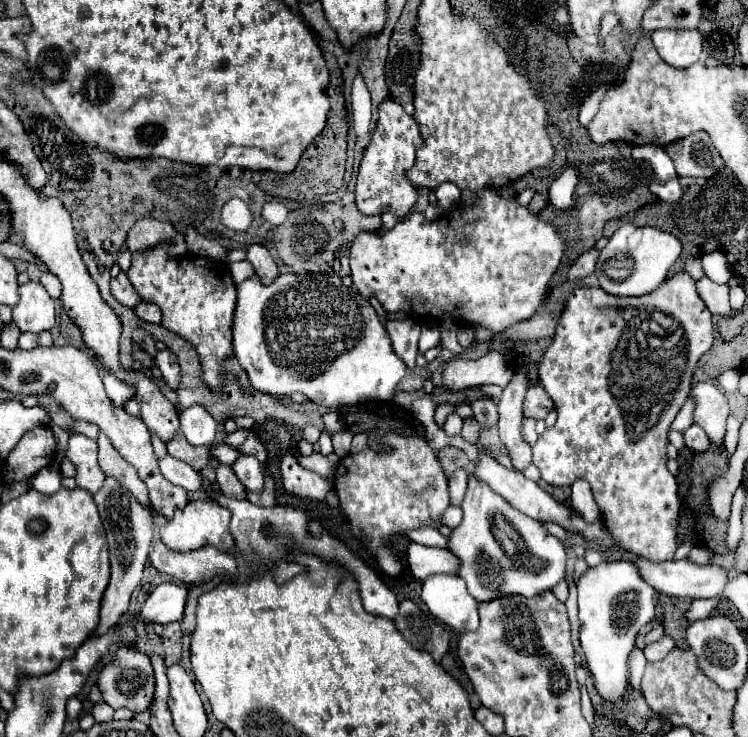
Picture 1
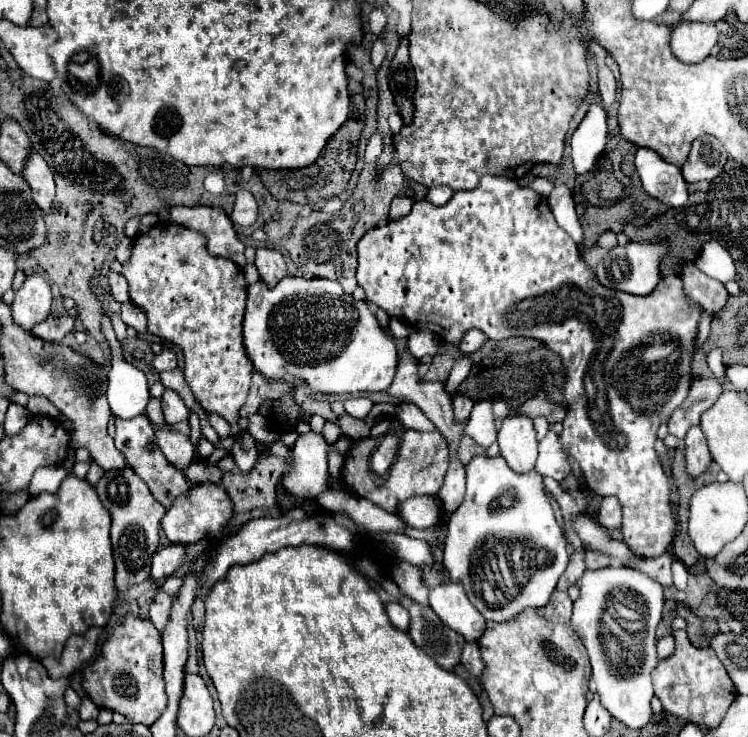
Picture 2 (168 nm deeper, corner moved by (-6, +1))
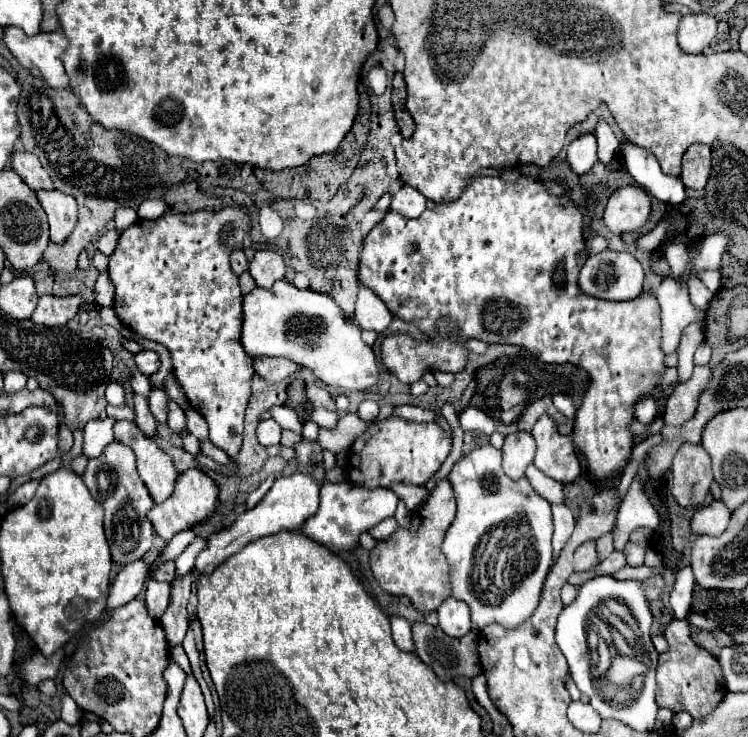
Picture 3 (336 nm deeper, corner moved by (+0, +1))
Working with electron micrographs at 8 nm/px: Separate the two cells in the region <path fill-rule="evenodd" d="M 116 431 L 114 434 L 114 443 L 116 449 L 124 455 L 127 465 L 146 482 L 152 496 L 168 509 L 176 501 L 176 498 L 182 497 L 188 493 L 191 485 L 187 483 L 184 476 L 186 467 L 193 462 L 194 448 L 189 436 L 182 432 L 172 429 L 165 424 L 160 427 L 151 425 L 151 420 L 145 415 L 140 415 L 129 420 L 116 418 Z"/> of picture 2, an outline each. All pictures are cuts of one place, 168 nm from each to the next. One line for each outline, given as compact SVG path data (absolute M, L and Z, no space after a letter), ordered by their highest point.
M140 415L129 420L116 418L116 431L114 434L114 443L116 449L124 455L127 465L146 482L148 489L152 492L152 496L168 509L176 501L176 498L182 497L188 493L191 485L187 483L187 478L182 471L168 461L166 455L158 447L158 442L154 435L151 420L145 415Z
M165 424L160 427L153 427L154 435L158 442L158 447L166 458L175 468L185 473L186 467L193 462L194 448L189 436L185 436L182 432L172 429L171 426Z

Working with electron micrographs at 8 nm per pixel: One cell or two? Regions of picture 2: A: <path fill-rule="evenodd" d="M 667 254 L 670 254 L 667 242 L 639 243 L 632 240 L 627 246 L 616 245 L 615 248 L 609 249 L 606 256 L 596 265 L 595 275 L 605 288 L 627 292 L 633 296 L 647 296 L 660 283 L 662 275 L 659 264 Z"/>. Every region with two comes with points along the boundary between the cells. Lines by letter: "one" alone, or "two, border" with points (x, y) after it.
A: one

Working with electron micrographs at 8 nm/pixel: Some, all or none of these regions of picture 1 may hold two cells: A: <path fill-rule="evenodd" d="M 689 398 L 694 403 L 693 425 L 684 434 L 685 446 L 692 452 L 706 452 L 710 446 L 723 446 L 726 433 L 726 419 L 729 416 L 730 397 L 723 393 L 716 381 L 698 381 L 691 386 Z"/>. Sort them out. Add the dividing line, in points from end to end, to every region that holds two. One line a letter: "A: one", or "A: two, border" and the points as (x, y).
A: two, border (693, 424), (697, 424), (706, 433), (712, 444)

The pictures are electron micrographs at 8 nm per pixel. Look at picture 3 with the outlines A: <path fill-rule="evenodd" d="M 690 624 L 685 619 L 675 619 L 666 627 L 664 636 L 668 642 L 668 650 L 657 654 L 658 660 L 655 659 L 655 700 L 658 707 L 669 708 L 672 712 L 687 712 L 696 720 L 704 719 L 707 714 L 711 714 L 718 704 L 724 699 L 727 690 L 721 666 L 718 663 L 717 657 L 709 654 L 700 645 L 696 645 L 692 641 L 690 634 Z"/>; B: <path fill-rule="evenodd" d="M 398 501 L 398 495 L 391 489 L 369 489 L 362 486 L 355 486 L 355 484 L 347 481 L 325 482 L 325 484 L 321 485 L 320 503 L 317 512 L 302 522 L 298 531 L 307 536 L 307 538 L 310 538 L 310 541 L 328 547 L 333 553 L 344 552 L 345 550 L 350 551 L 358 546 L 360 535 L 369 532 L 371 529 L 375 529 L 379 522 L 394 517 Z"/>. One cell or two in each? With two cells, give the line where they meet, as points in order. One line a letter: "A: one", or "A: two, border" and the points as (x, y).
A: one
B: one

